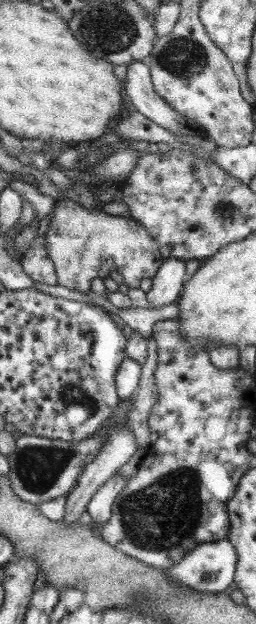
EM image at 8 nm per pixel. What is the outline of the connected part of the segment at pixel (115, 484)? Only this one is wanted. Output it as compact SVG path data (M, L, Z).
M115 473L101 485L89 500L86 513L91 517L91 521L94 525L93 531L96 535L99 536L97 528L108 522L114 499L125 484L126 481Z

